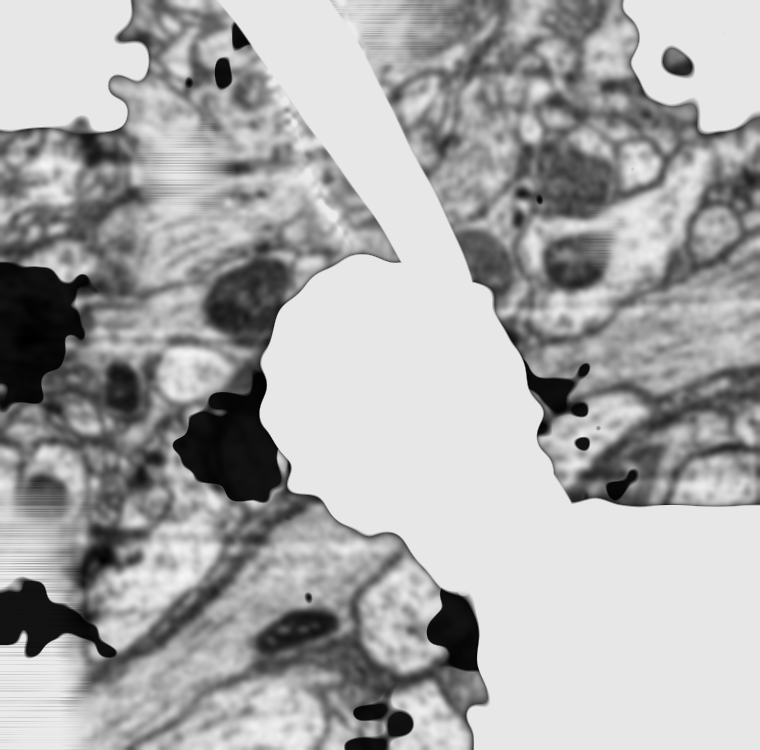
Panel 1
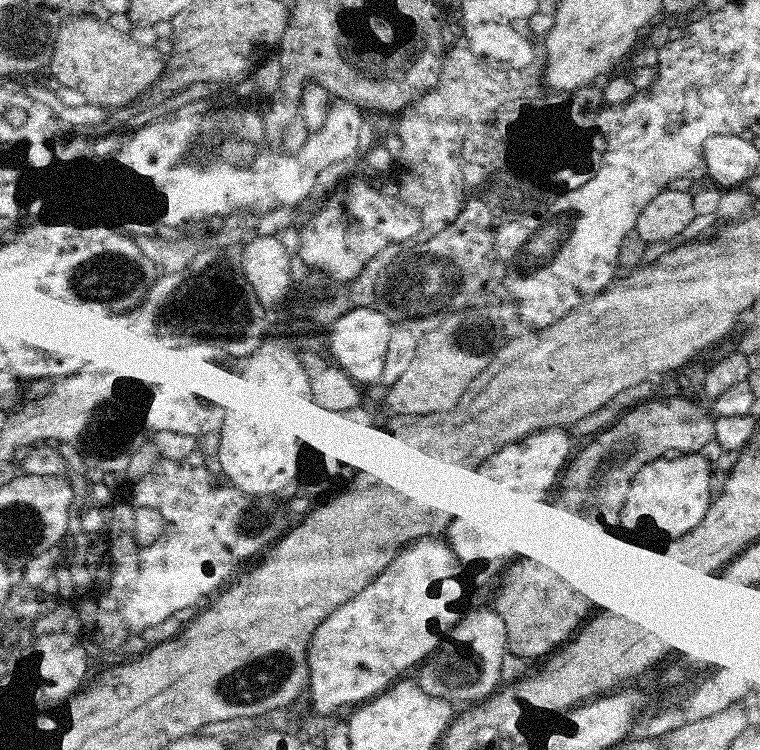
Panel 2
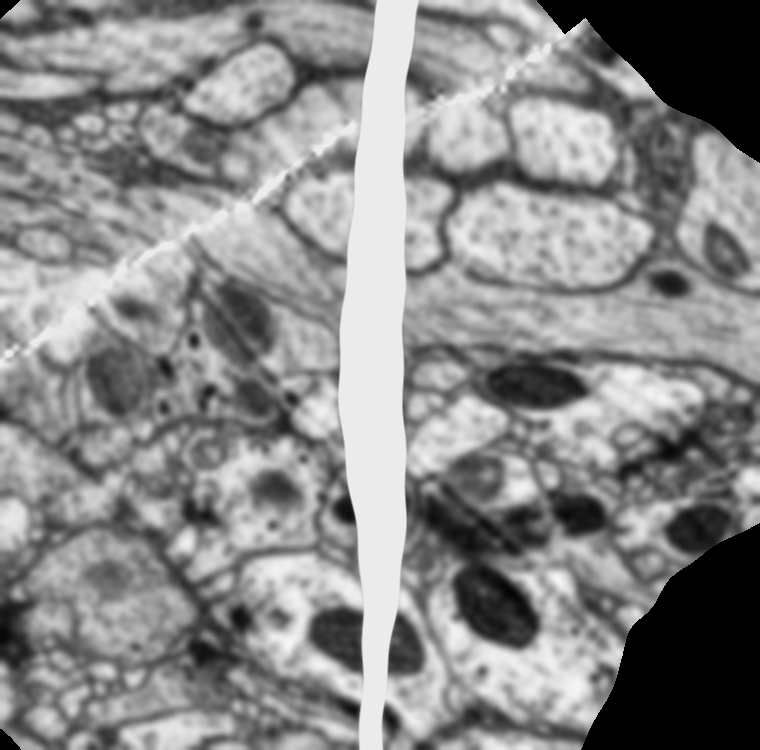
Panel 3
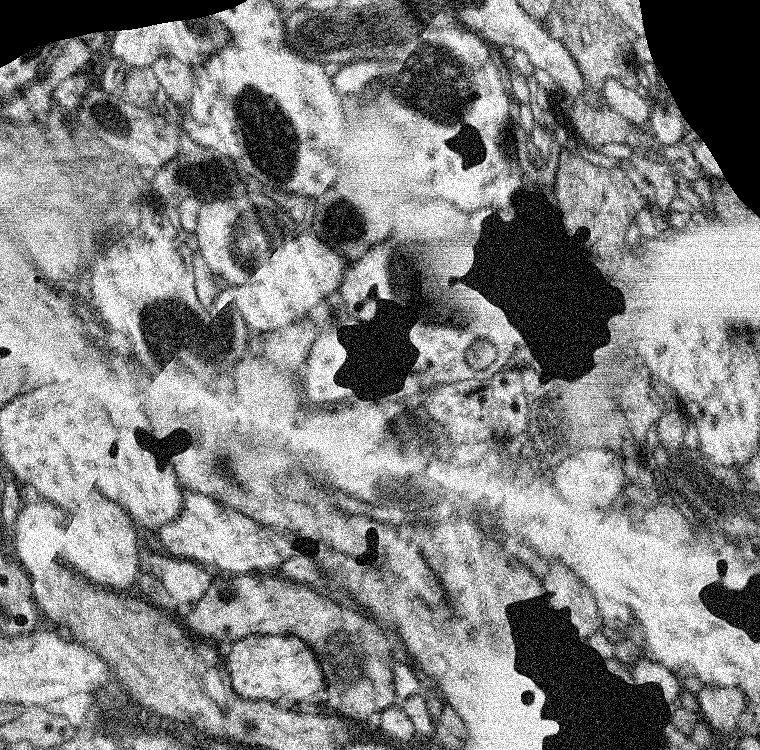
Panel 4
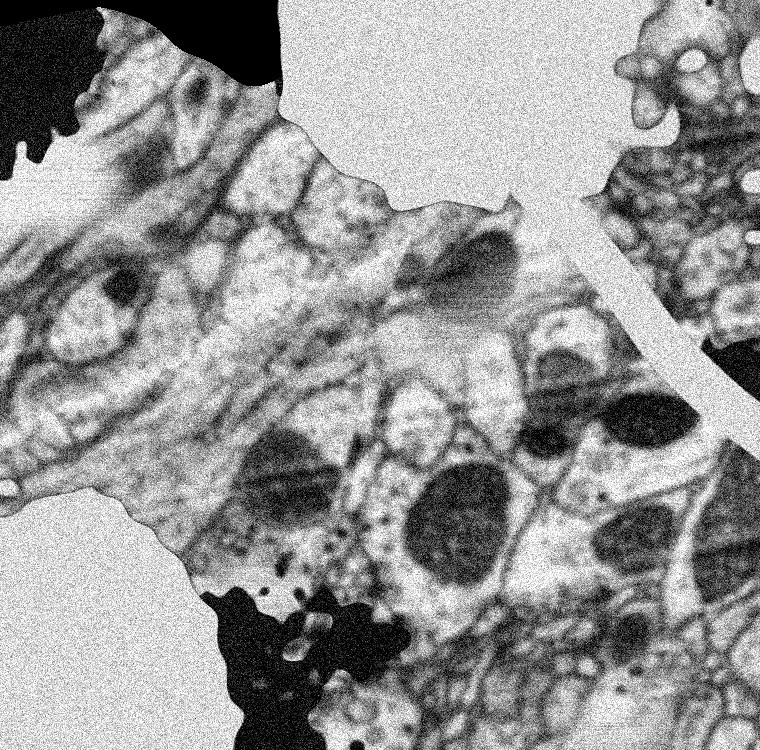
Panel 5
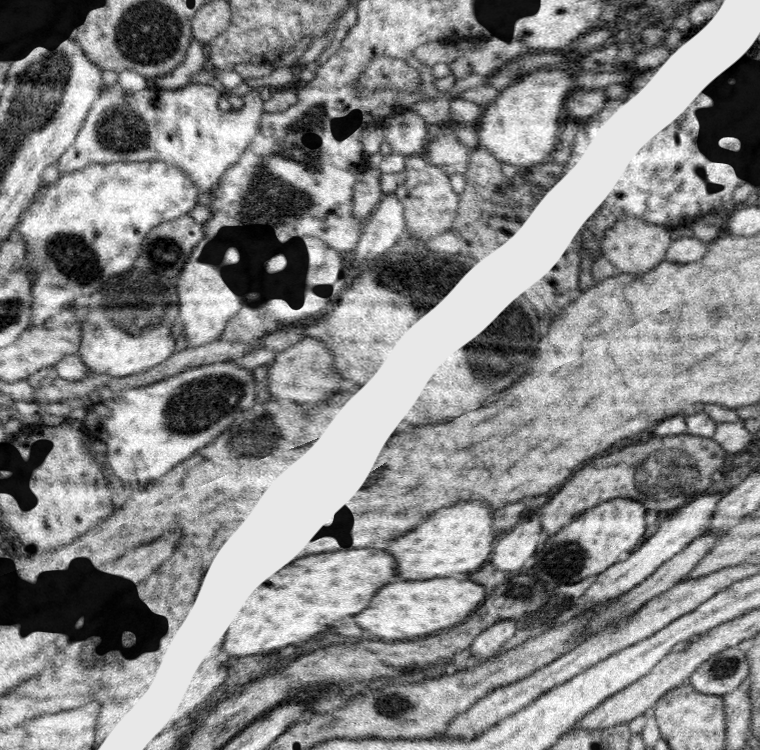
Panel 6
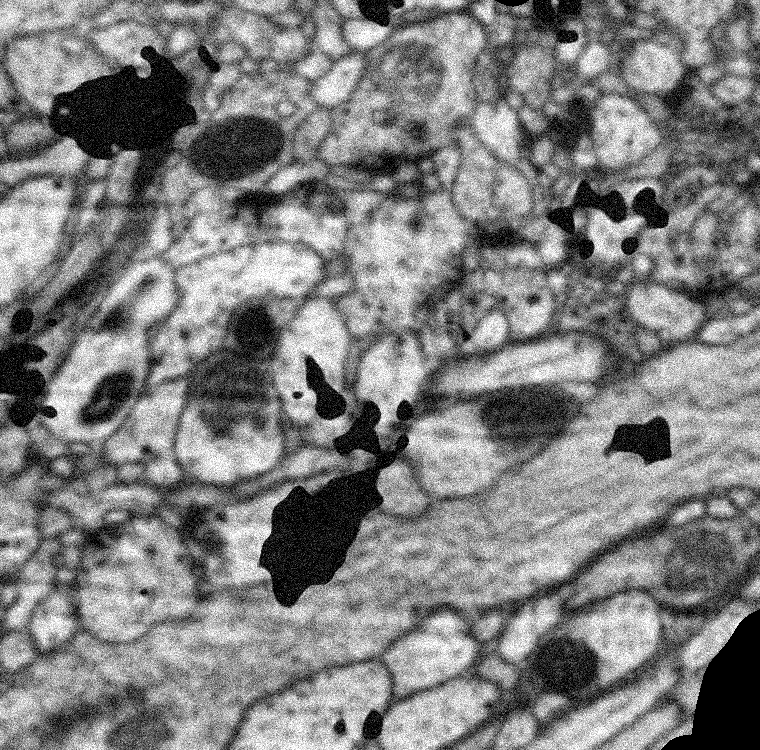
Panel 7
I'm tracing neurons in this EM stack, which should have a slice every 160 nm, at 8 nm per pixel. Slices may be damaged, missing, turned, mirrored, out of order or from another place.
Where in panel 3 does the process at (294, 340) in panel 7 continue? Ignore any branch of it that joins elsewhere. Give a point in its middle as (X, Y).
(468, 422)

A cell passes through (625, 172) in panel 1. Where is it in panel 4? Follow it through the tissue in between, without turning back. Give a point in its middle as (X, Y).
(593, 477)

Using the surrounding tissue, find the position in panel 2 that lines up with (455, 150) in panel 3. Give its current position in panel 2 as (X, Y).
(477, 623)

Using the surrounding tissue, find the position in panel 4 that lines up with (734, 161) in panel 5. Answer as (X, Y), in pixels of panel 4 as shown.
(68, 138)

